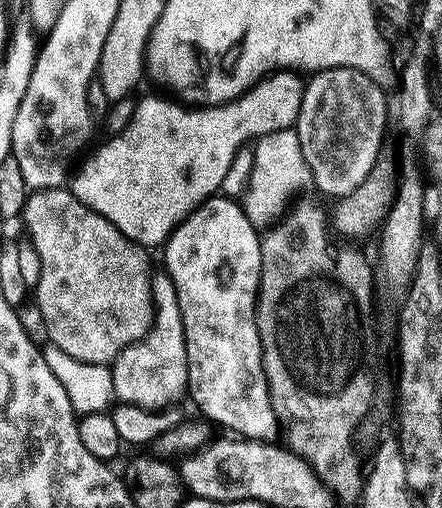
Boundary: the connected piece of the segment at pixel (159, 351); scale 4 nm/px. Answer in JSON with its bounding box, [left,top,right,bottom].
[112,271,189,411]

